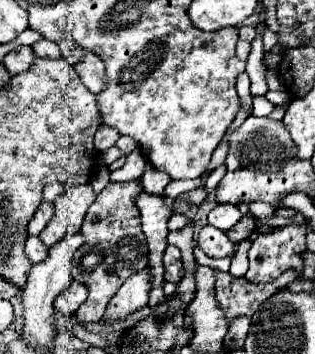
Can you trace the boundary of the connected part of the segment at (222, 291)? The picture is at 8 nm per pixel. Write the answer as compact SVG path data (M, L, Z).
M215 269L215 299L225 313L227 323L233 323L237 317L251 317L267 297L297 277L297 271L291 269L271 283L251 283L245 277L233 277L231 273Z

